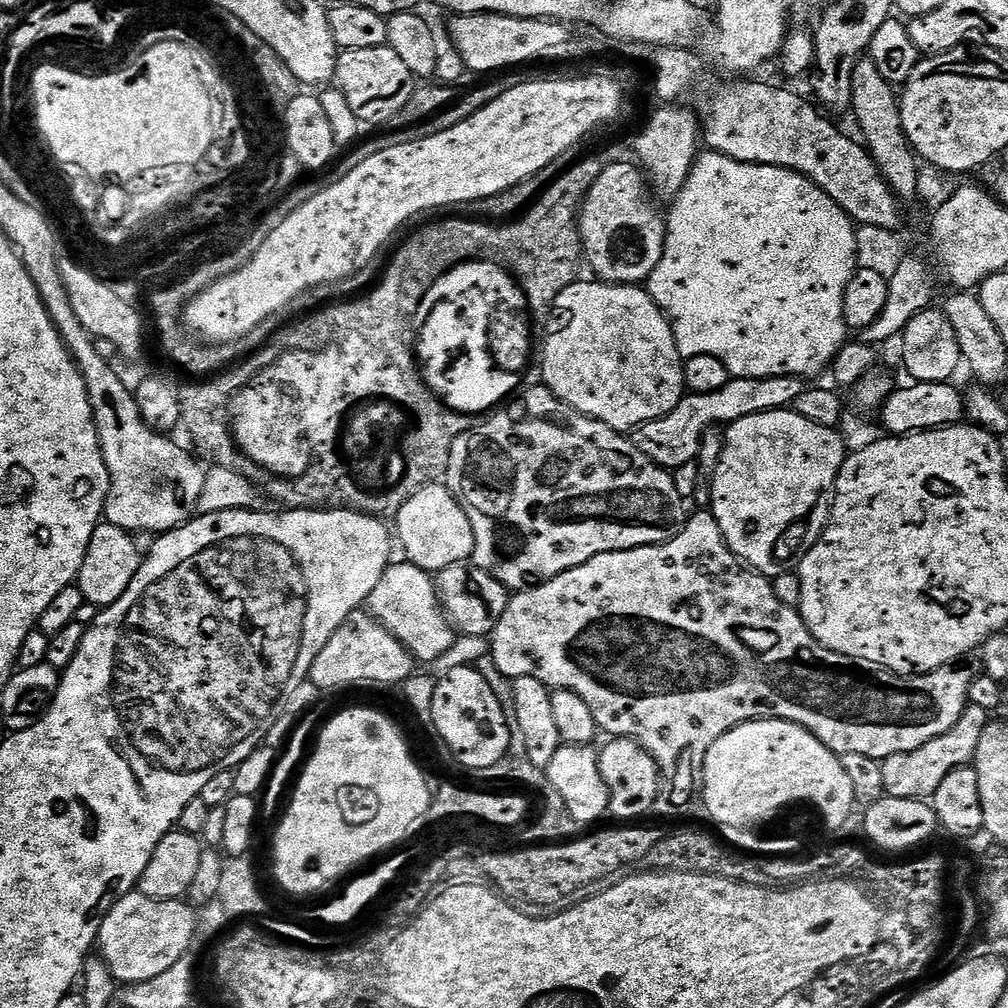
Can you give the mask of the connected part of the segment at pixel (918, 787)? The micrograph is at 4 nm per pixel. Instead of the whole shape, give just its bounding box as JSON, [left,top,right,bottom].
[882,704,990,801]

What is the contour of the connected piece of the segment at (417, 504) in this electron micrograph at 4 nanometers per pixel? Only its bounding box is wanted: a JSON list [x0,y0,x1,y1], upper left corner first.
[396,482,474,574]

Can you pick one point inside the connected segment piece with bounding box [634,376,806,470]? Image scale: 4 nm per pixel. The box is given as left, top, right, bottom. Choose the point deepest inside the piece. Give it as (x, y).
(673, 440)

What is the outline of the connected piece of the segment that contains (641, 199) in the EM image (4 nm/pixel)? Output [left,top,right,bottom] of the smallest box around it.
[578,162,666,285]

